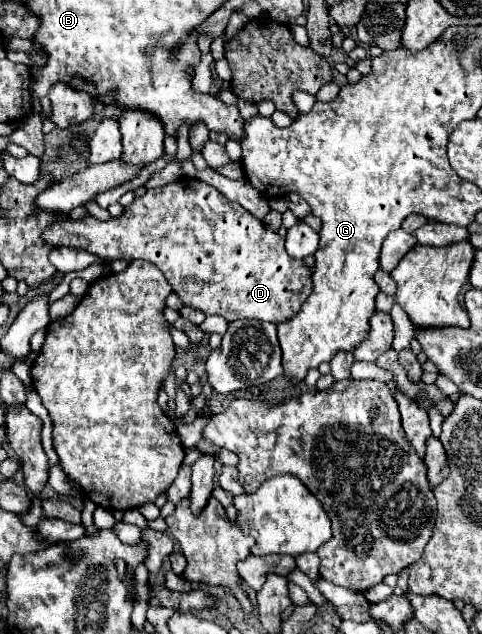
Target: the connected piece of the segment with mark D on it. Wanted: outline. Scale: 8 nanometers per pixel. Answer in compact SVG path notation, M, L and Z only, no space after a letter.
M189 177L159 189L149 189L143 197L137 197L121 217L111 217L107 221L97 221L91 215L81 221L69 219L65 225L53 225L53 229L45 233L45 239L53 241L53 245L89 249L95 255L103 255L103 247L149 247L143 251L143 257L159 267L173 287L173 293L183 299L183 305L199 309L205 315L221 315L229 323L237 319L259 319L271 323L287 321L299 313L311 291L309 267L303 259L289 259L279 233L271 231L239 203L229 201L215 187Z

